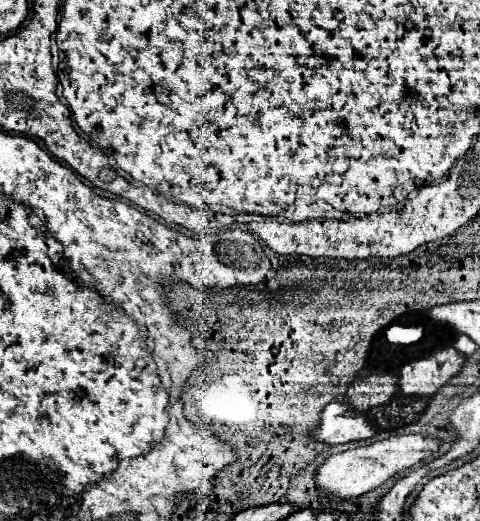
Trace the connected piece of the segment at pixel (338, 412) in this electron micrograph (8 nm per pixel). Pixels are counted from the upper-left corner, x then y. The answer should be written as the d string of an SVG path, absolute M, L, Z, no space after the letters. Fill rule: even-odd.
M345 401L329 403L321 411L321 425L313 431L313 437L329 445L339 445L339 443L371 439L377 433L375 427L367 419L363 419L363 415L347 417L345 415L347 409L351 409L351 405Z

